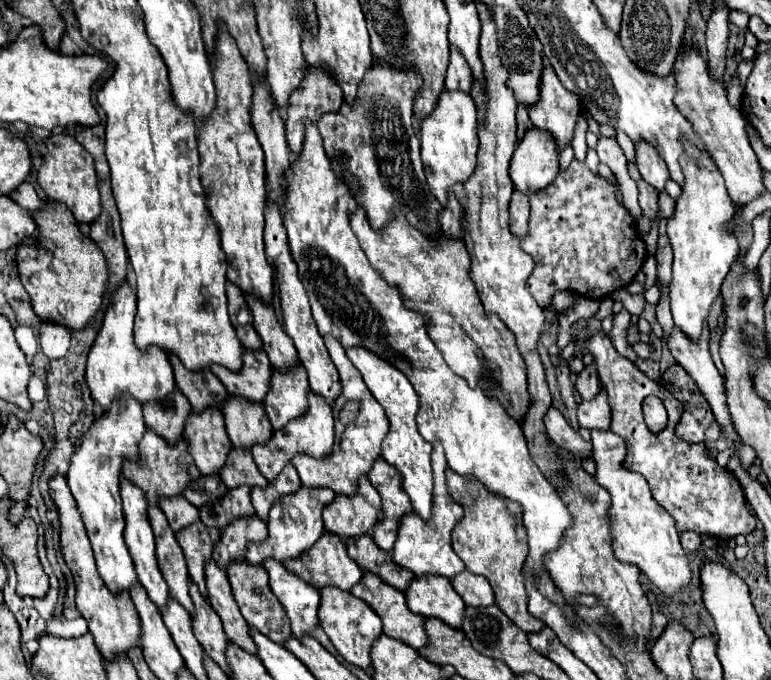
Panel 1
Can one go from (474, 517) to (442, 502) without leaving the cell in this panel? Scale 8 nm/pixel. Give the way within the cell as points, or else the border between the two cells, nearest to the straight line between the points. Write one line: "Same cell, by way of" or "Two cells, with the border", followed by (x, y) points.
Two cells, with the border (445, 475), (449, 494), (453, 497), (453, 500), (457, 501), (457, 504), (464, 508), (464, 516), (453, 528), (451, 537)

